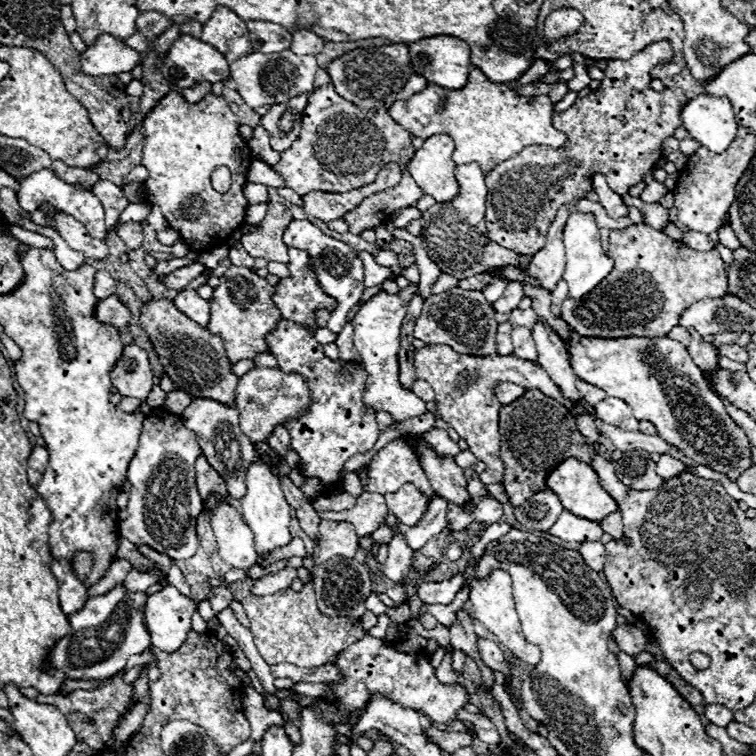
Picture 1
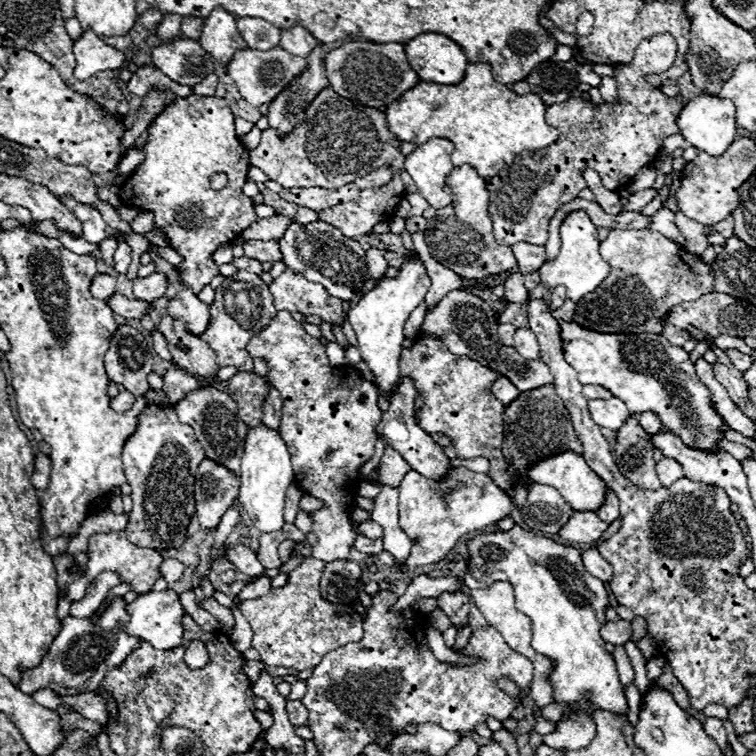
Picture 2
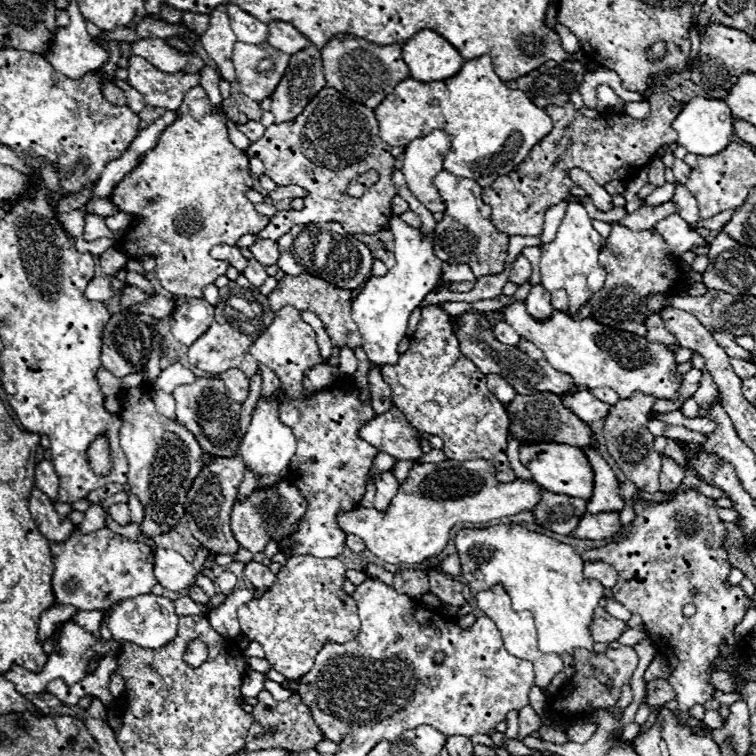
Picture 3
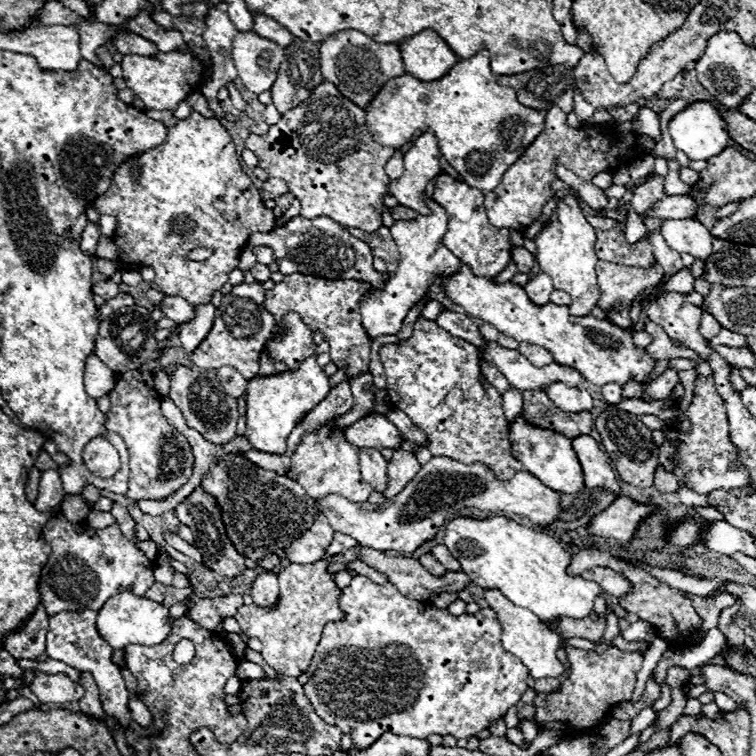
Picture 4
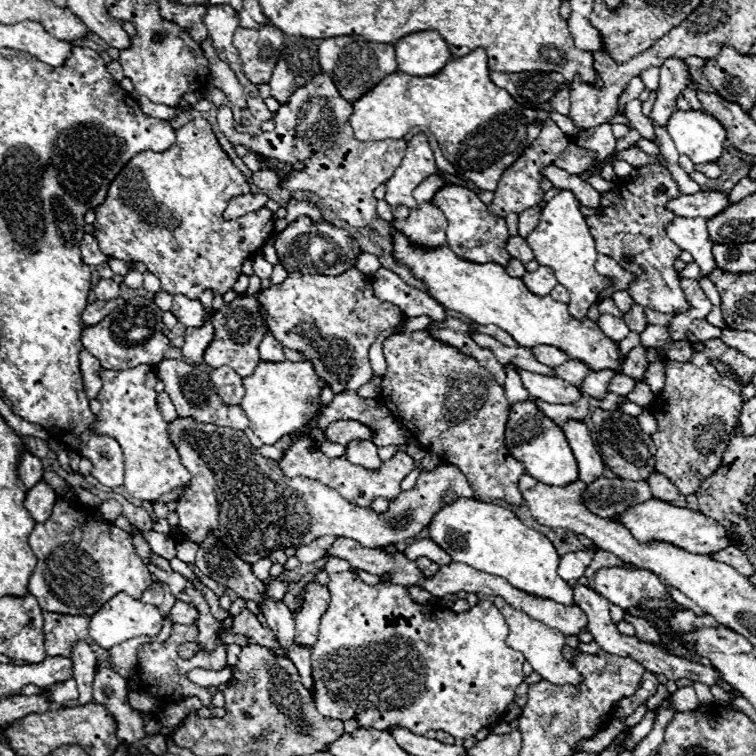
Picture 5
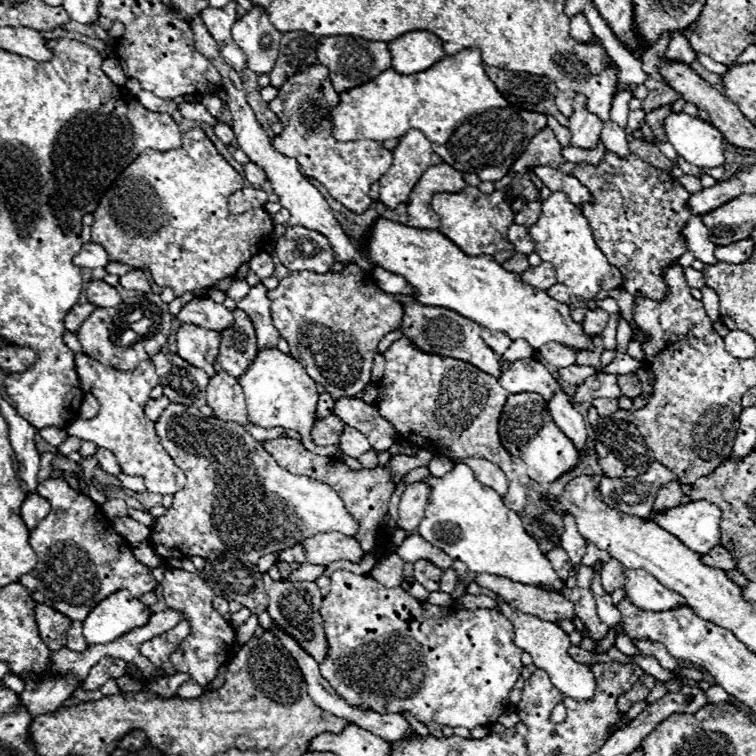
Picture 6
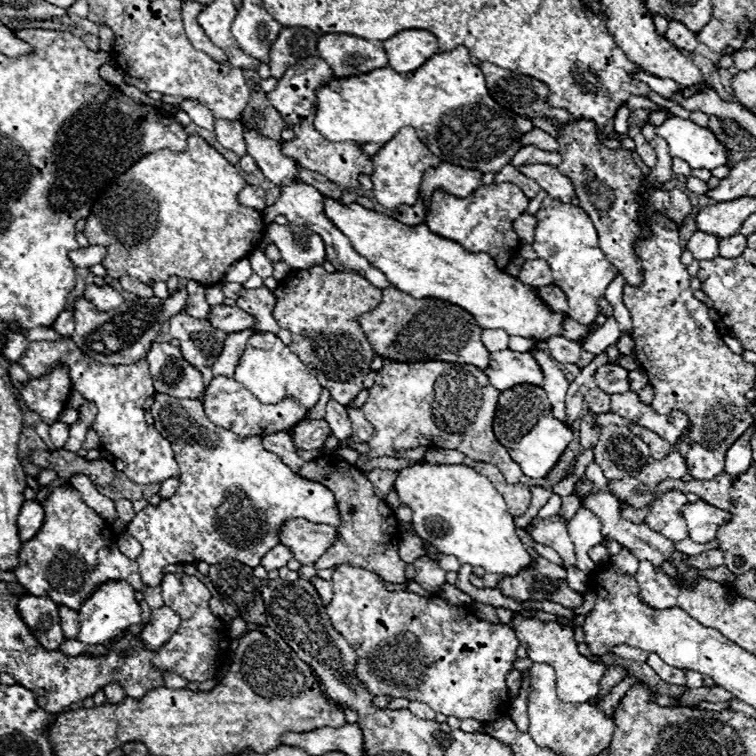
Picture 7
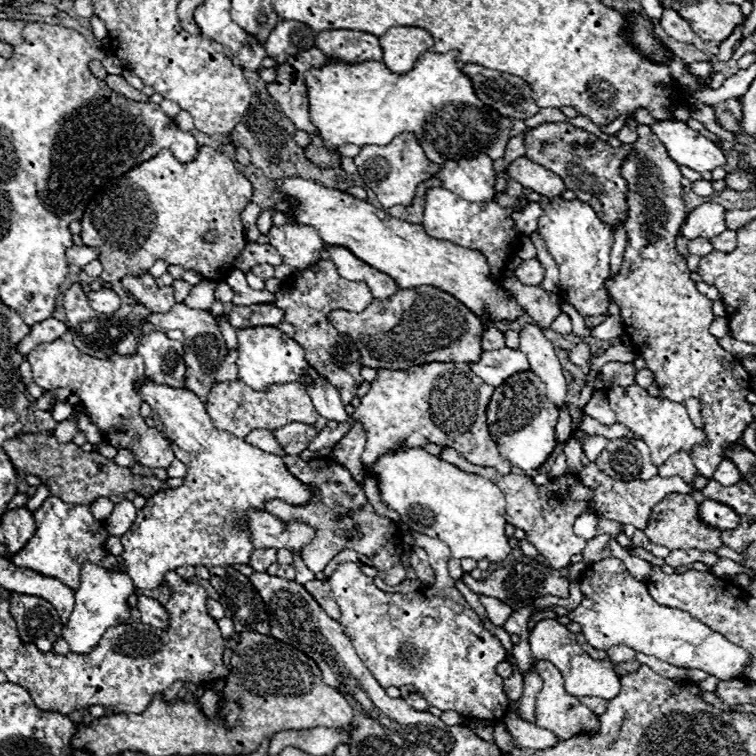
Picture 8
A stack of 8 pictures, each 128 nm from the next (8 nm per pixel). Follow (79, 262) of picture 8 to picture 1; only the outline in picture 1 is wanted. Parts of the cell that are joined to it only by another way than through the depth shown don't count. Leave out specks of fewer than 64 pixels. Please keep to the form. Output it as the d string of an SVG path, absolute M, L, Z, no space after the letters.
M48 170L32 172L32 176L18 178L18 184L20 186L16 190L16 198L18 198L18 204L24 212L38 212L38 210L42 210L42 204L48 202L54 210L64 212L64 214L74 216L76 220L80 220L86 226L90 236L100 238L100 240L106 238L108 230L106 230L106 220L104 220L104 208L102 208L100 200L94 196L92 190L80 188L78 184L68 184L68 182L60 180L54 172L48 172Z

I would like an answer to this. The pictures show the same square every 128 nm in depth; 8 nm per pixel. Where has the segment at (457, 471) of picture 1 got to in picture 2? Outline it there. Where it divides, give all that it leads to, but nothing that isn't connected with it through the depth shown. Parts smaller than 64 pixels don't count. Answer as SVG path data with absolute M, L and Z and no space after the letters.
M402 378L400 386L398 386L398 390L396 390L392 402L390 402L390 408L388 408L388 412L384 412L384 416L382 416L376 432L382 436L382 440L386 442L386 446L390 446L396 452L400 452L404 456L404 460L416 472L420 472L422 476L428 476L430 480L442 480L448 474L448 470L452 468L452 464L450 464L450 458L444 454L444 448L440 444L436 444L430 438L430 434L424 432L416 424L414 412L412 412L412 408L414 408L414 396L416 396L416 386L412 384L412 380Z

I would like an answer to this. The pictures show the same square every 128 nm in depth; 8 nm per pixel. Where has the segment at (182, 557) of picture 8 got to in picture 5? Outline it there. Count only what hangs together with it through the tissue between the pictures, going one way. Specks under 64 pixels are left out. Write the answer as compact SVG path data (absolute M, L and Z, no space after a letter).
M176 418L170 422L170 438L176 444L182 464L192 474L190 490L186 490L182 500L178 500L178 510L176 510L180 518L180 530L178 530L180 538L200 544L206 532L212 530L232 552L236 552L236 556L240 556L250 564L254 564L260 558L268 558L276 550L298 548L300 544L308 544L326 534L352 538L366 548L386 548L388 544L398 544L416 538L430 524L434 514L438 514L442 506L450 504L452 500L476 498L468 478L454 464L442 462L430 472L420 472L412 490L400 492L400 496L396 496L390 502L384 514L376 514L372 508L358 508L350 504L334 488L328 488L316 480L286 478L280 466L274 460L260 456L256 448L250 446L244 432L240 430L216 428L214 424L198 424L192 418L190 420Z

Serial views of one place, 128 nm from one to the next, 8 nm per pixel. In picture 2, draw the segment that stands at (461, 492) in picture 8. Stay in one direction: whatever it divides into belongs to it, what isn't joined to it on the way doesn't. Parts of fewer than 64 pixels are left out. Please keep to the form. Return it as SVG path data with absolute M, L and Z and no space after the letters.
M518 524L506 532L476 536L468 542L468 554L472 564L464 574L466 588L486 588L496 580L506 580L514 586L516 608L532 622L532 648L554 662L548 676L554 702L588 704L586 712L578 710L576 714L558 720L554 732L542 736L542 742L556 750L586 748L596 736L596 724L592 720L596 710L628 714L628 702L618 678L616 662L612 654L606 652L606 642L600 636L600 628L606 624L604 612L610 604L606 584L596 580L596 576L590 576L576 548L566 548L550 538L526 532Z

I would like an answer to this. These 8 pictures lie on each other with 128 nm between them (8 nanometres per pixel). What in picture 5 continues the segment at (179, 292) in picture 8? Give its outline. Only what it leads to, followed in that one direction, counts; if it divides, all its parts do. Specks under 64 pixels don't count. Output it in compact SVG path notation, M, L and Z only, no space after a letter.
M144 296L132 298L132 302L122 304L116 312L108 314L100 324L86 328L82 332L82 346L96 356L106 370L130 370L140 364L158 364L164 360L170 340L162 334L162 310Z

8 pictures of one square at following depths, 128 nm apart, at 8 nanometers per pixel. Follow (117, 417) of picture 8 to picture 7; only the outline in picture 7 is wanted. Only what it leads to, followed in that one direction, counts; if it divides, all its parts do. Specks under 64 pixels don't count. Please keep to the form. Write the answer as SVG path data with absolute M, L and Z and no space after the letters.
M64 338L60 342L44 342L44 340L30 342L26 354L18 360L18 364L30 376L40 378L50 368L54 368L60 360L64 360L66 366L70 368L72 388L78 390L86 400L92 400L98 408L92 428L100 436L100 448L114 454L126 464L124 474L132 482L152 484L152 482L164 482L166 478L180 474L170 442L162 438L154 426L144 422L144 400L156 392L146 360L140 360L132 366L100 364L90 356L82 354L82 350L70 338Z

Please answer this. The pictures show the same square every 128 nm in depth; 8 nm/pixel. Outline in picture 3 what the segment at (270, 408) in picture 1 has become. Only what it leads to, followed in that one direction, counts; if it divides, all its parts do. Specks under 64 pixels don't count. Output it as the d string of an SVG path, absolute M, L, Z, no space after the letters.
M230 368L230 370L220 374L220 380L224 382L224 386L228 390L228 396L232 396L232 400L236 400L238 404L242 404L248 398L250 380L246 378L244 372L240 372L236 368Z

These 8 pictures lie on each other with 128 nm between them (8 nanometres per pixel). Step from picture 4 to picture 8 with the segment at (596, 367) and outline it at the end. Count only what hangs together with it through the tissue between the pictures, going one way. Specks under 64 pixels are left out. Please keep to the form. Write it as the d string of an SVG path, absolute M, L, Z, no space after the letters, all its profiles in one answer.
M286 178L278 180L278 186L282 188L286 198L290 196L300 200L300 208L288 220L290 224L314 226L326 246L346 246L368 266L392 276L400 290L412 290L418 286L440 288L468 306L480 318L486 312L488 320L514 322L522 314L526 314L518 300L508 290L504 290L500 282L492 280L490 266L480 252L456 246L446 240L436 240L428 236L422 226L412 226L404 220L396 220L364 200L310 180Z

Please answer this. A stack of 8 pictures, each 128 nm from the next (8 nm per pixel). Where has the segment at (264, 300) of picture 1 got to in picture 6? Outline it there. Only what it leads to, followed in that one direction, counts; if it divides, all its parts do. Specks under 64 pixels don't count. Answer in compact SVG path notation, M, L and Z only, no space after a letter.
M232 308L232 316L236 324L220 332L220 348L214 362L214 370L216 372L226 370L230 376L238 378L254 362L258 348L256 348L256 328L248 318L248 314L240 312L238 308Z

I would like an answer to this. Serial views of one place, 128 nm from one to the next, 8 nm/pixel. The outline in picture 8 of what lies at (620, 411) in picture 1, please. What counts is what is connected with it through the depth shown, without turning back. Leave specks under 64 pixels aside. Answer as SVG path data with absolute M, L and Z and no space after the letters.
M500 348L496 352L484 352L478 364L470 364L474 374L480 376L486 384L498 388L508 380L508 376L514 376L516 372L530 370L528 358L520 350Z

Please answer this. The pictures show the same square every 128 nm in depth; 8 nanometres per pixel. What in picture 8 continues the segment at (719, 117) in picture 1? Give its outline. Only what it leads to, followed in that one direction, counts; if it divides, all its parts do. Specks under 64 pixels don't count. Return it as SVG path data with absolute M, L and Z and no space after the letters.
M658 120L650 126L658 140L666 146L670 158L696 172L712 172L726 164L726 156L710 138L692 130L686 122Z

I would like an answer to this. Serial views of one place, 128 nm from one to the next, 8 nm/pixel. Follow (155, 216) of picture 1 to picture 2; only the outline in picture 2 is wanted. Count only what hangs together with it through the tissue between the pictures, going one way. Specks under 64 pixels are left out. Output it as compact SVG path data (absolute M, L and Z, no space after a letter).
M140 212L132 222L132 230L138 234L146 234L150 230L154 230L154 214L152 212Z

